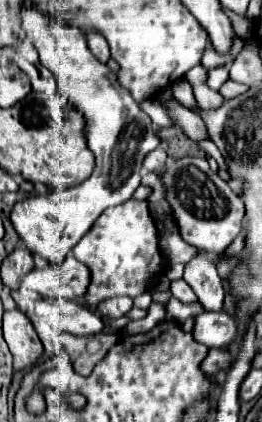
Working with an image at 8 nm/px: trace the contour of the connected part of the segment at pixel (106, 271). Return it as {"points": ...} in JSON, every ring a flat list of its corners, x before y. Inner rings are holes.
{"points":[[133,198,111,210,105,210,71,254,91,270,91,286,81,298,81,302,85,302,91,310,97,310,97,304,105,298,135,298,147,292,147,284,161,276,165,266,165,258,159,250,157,228,151,222,147,202]]}

